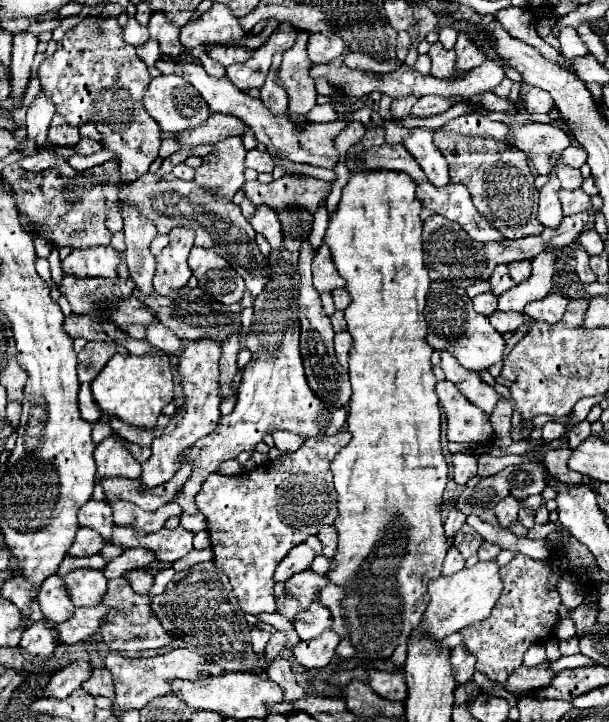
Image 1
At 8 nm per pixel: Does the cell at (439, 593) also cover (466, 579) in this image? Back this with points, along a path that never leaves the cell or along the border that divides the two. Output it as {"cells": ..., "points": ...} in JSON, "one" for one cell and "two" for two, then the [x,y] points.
{"cells":"one","points":[[454,594]]}

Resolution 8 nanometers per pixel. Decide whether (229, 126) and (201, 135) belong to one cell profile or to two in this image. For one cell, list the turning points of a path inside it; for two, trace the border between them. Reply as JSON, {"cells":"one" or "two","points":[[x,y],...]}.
{"cells":"one","points":[[216,131]]}

